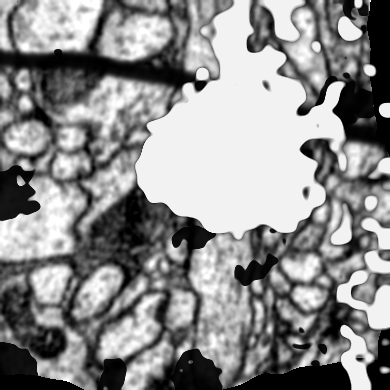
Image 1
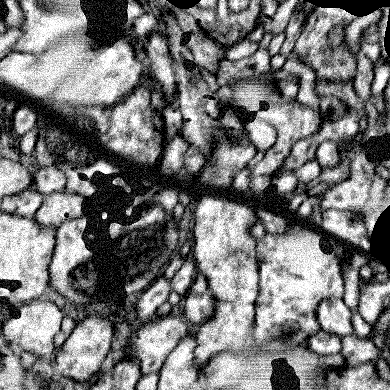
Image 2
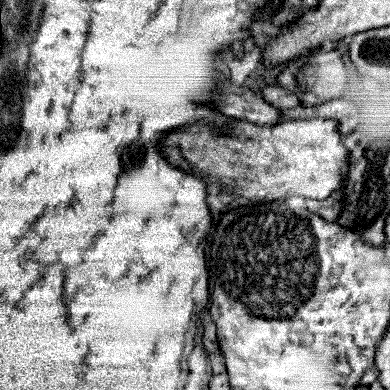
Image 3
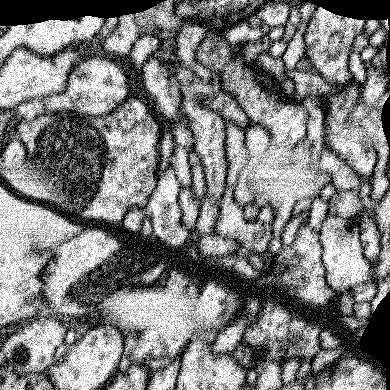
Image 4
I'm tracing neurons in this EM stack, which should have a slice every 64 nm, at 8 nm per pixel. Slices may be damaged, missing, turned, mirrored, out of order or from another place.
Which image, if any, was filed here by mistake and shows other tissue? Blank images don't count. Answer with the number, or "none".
3

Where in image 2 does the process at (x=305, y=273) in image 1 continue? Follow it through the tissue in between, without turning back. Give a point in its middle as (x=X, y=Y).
(x=335, y=316)

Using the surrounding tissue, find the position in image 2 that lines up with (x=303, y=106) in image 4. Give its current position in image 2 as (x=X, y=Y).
(x=303, y=107)

